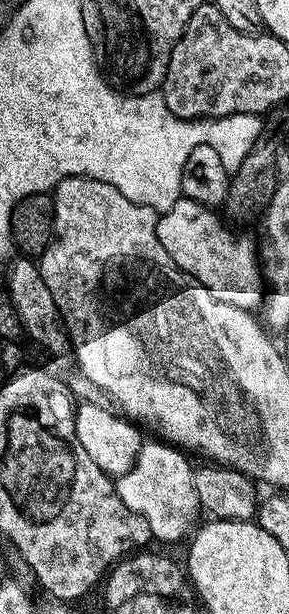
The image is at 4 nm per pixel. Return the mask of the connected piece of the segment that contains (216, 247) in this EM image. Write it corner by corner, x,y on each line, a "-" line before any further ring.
181,196
157,217
158,240
162,248
166,248
166,256
170,256
182,272
202,283
218,301
249,312
259,311
264,304
266,283
258,242
248,234
231,234
225,219
216,213
211,206

